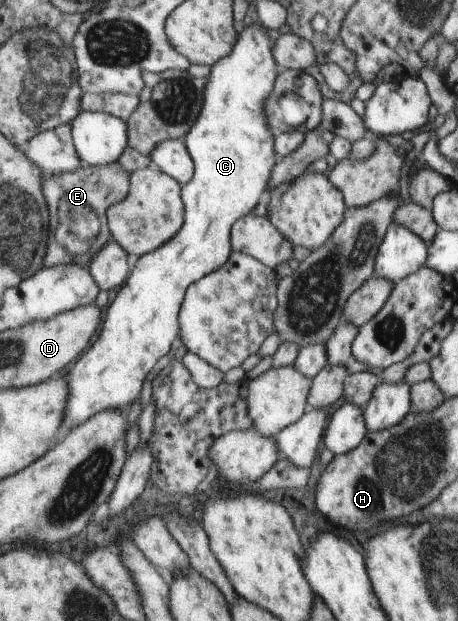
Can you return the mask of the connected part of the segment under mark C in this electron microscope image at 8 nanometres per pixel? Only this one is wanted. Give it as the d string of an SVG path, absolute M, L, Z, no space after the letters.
M253 22L240 29L238 42L227 58L222 58L217 64L210 66L209 75L205 79L206 93L202 112L185 138L196 166L194 177L182 188L182 199L186 204L186 222L161 248L134 260L129 278L108 308L103 332L95 344L82 354L73 367L71 366L67 374L70 401L66 408L64 425L75 428L109 409L127 412L129 404L139 399L145 376L157 368L157 362L161 358L169 356L175 339L181 334L180 314L187 289L193 282L206 277L229 260L233 252L230 230L235 221L245 217L255 208L261 192L267 190L267 180L271 182L275 166L273 136L267 128L264 113L264 103L270 96L277 78L275 62L269 50L272 50L271 42L265 27L261 23Z

